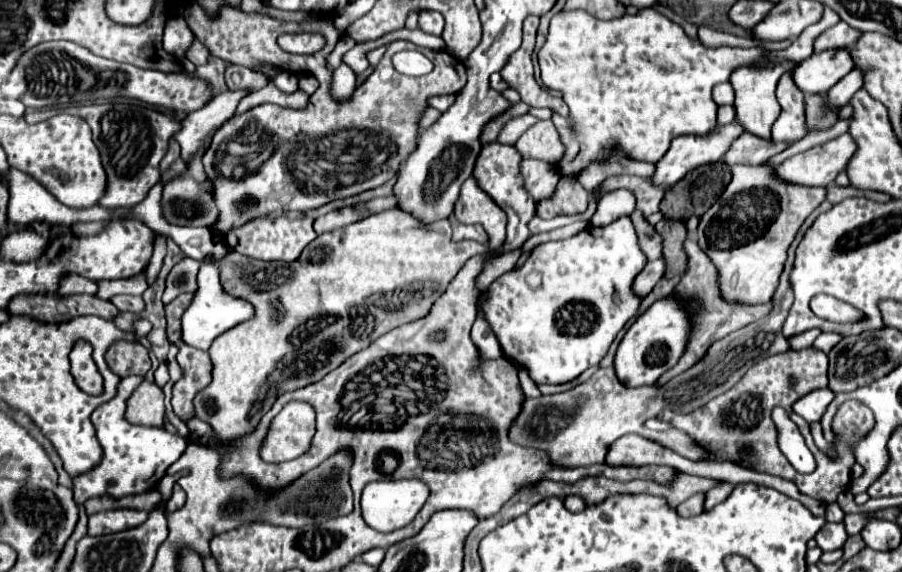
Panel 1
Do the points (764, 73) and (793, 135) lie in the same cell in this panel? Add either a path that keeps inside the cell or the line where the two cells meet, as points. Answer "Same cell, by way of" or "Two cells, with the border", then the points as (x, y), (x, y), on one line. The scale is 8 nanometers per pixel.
Two cells, with the border (772, 141), (772, 126), (781, 112), (776, 90), (779, 86), (780, 78), (783, 78), (787, 71), (791, 71)

